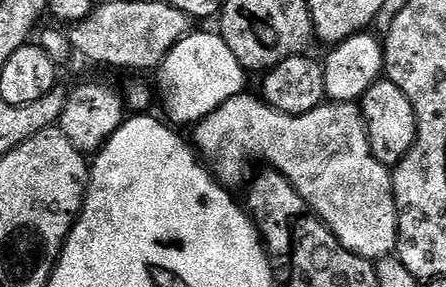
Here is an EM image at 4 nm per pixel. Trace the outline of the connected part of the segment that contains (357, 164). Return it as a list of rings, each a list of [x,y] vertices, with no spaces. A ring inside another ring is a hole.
[[[244,90],[238,96],[229,98],[219,109],[194,125],[194,147],[211,169],[216,180],[228,189],[242,189],[245,184],[243,171],[250,156],[260,156],[270,167],[275,168],[305,198],[312,212],[327,225],[338,238],[341,246],[361,258],[378,262],[384,256],[392,255],[399,242],[399,211],[391,189],[392,173],[377,158],[371,156],[367,127],[358,103],[336,104],[324,102],[318,108],[292,116],[290,112],[279,112],[264,102],[258,95],[250,96]]]

